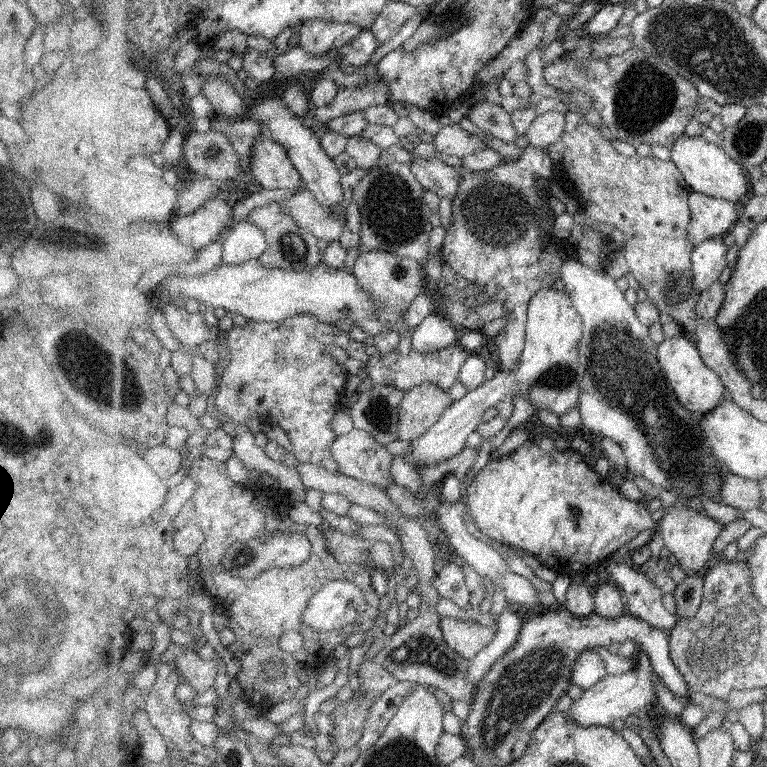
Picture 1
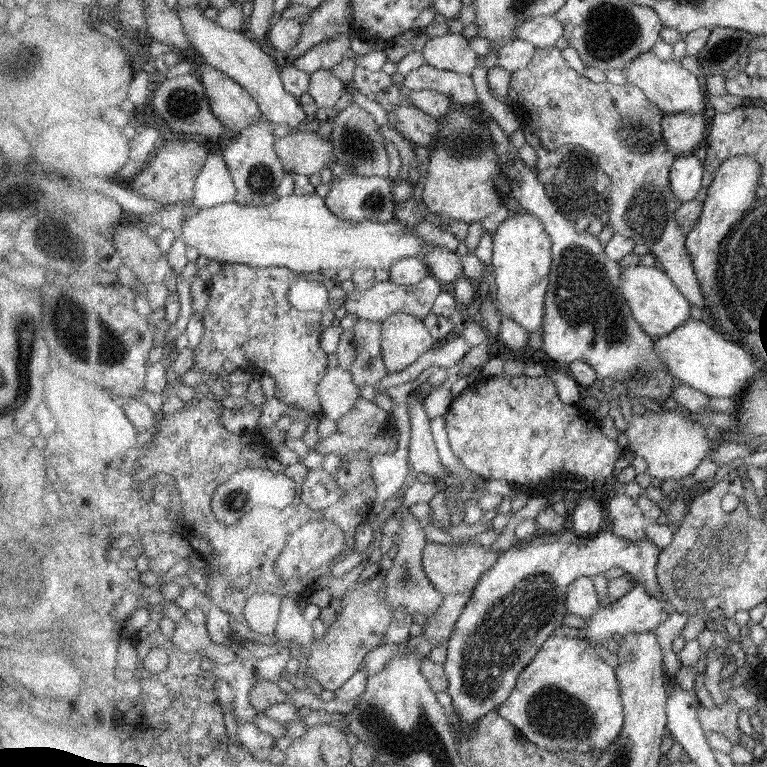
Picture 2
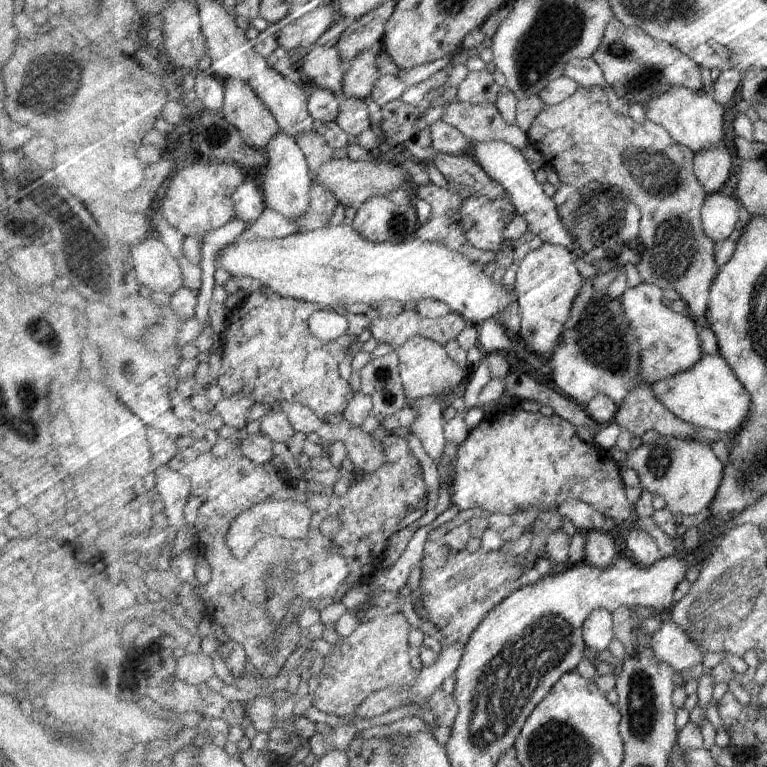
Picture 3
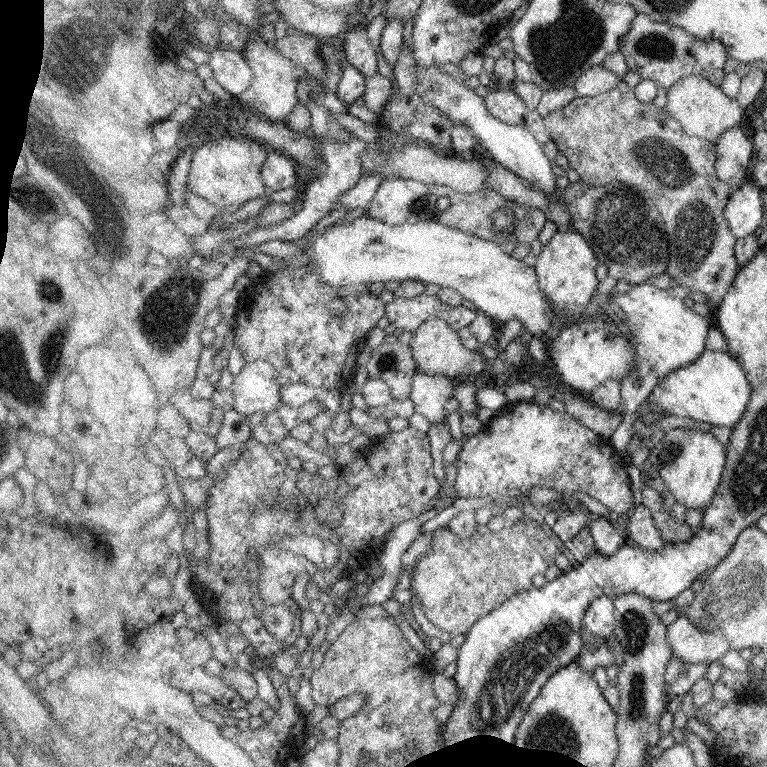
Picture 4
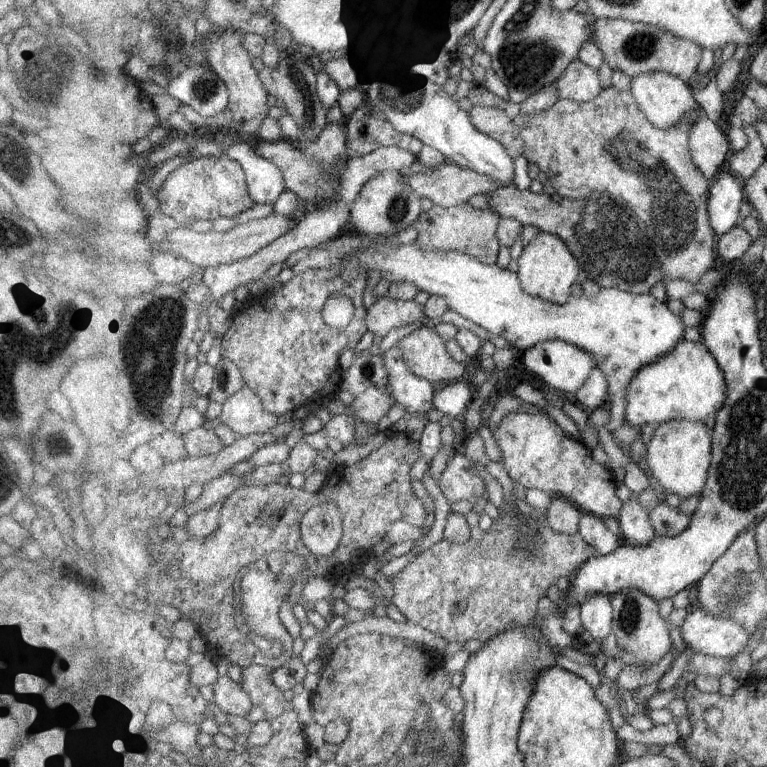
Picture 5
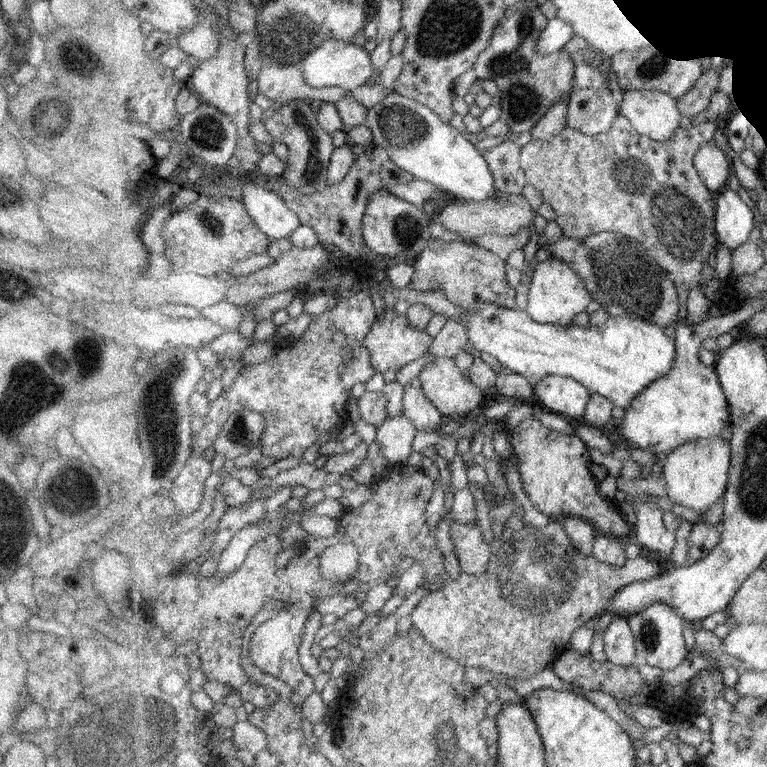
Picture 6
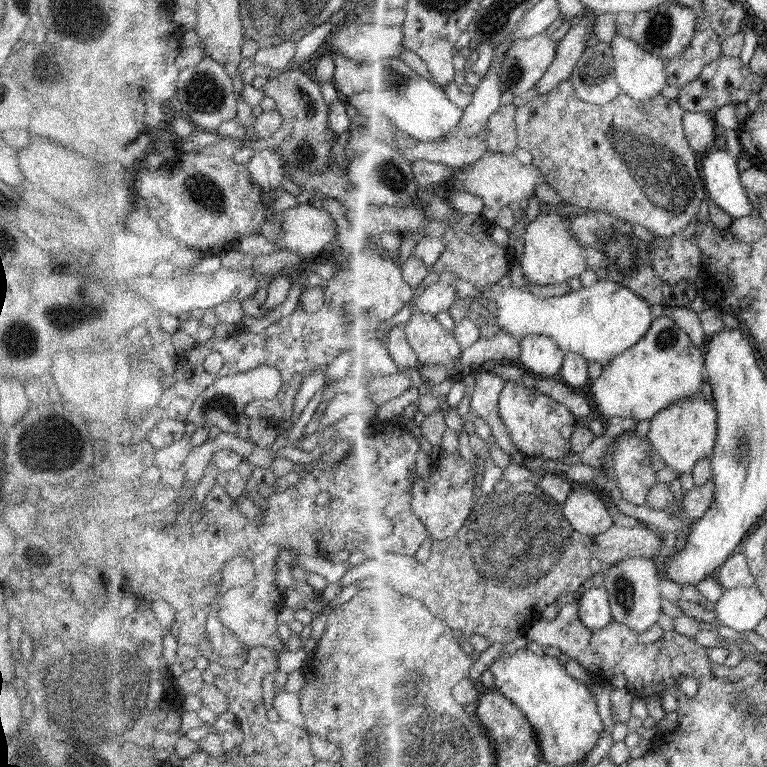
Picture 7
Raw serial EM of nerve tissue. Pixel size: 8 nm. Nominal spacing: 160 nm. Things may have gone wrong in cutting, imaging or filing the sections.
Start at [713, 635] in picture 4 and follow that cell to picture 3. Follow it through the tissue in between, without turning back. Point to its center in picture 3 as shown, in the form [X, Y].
[671, 644]

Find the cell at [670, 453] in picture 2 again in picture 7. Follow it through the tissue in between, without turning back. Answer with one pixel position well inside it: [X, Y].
[687, 431]

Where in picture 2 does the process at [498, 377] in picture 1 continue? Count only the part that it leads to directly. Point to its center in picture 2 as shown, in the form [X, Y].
[523, 260]

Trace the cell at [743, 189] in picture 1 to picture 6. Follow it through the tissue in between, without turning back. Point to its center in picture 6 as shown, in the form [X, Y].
[655, 114]

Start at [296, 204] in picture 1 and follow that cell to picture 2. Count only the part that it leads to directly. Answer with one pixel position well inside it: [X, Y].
[302, 154]

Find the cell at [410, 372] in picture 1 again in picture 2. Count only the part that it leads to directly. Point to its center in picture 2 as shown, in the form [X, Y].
[377, 304]

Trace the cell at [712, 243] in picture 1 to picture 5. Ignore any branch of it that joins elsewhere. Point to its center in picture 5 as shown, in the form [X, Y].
[727, 194]

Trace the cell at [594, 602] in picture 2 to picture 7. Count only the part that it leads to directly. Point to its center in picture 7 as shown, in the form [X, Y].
[595, 608]

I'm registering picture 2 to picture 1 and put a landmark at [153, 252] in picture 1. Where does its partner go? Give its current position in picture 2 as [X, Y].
[123, 200]

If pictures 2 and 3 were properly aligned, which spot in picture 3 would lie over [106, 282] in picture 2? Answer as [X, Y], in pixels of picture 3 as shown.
[130, 304]

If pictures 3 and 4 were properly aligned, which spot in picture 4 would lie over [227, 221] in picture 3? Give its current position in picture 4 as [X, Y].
[248, 201]

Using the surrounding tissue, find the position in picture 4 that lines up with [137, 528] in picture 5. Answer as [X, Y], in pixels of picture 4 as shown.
[144, 503]

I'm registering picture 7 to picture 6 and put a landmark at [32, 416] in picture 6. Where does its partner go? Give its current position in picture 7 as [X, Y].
[18, 370]

